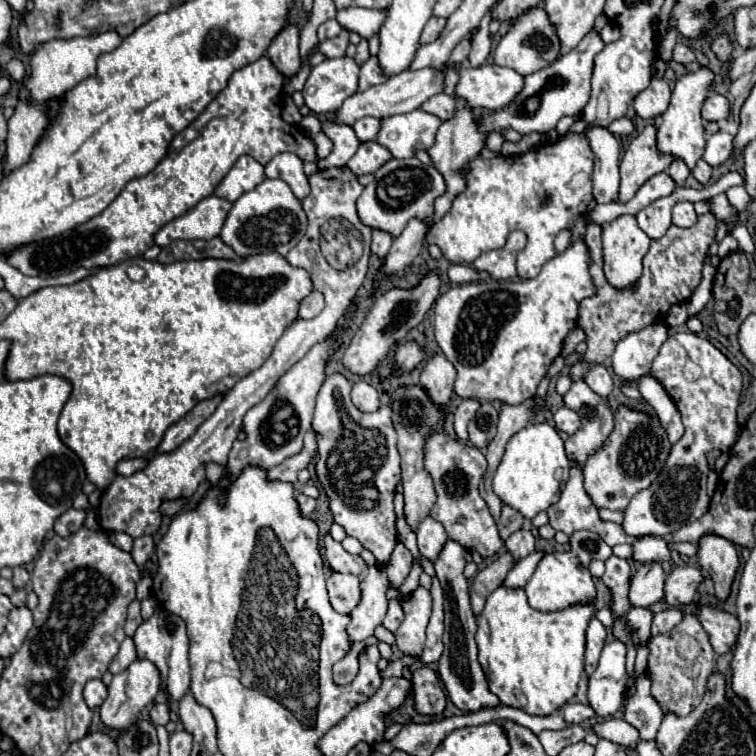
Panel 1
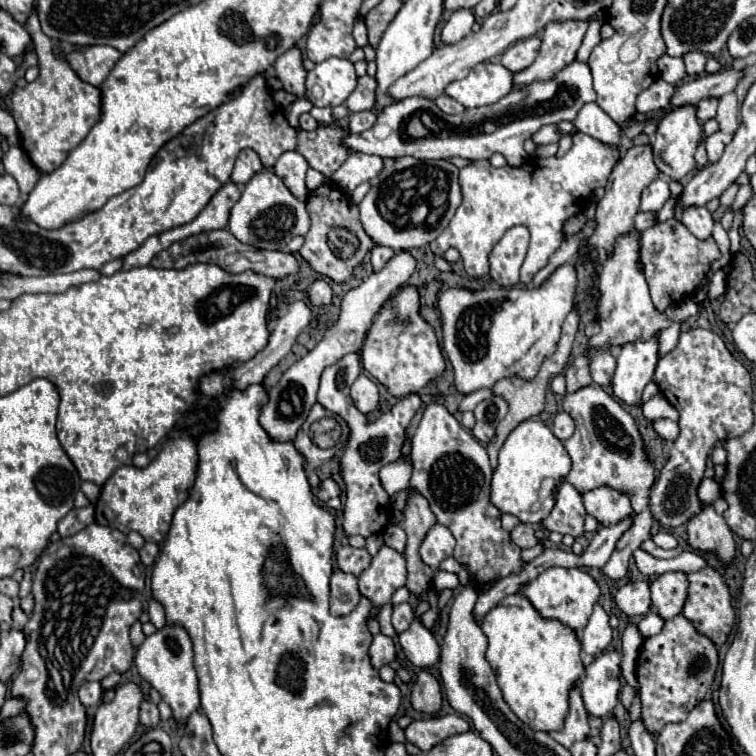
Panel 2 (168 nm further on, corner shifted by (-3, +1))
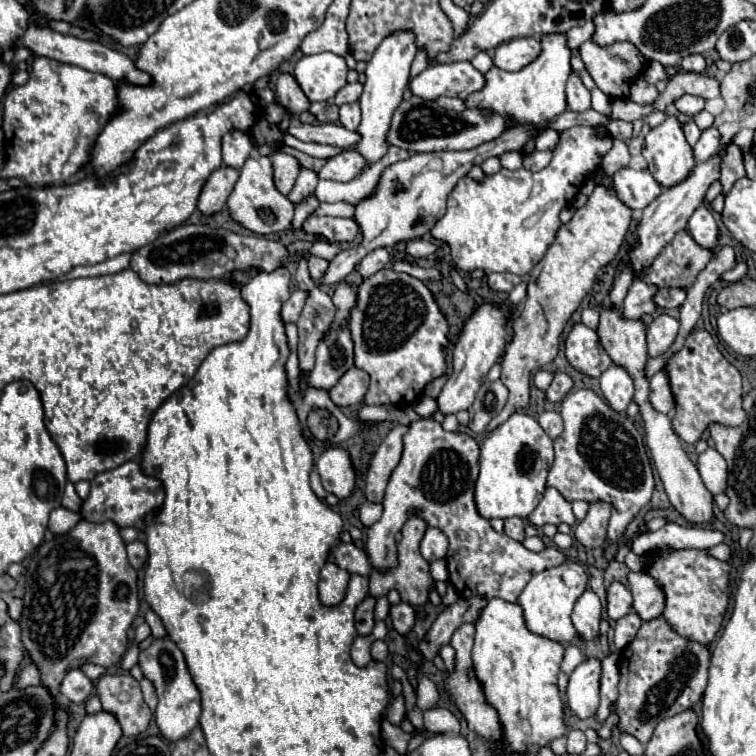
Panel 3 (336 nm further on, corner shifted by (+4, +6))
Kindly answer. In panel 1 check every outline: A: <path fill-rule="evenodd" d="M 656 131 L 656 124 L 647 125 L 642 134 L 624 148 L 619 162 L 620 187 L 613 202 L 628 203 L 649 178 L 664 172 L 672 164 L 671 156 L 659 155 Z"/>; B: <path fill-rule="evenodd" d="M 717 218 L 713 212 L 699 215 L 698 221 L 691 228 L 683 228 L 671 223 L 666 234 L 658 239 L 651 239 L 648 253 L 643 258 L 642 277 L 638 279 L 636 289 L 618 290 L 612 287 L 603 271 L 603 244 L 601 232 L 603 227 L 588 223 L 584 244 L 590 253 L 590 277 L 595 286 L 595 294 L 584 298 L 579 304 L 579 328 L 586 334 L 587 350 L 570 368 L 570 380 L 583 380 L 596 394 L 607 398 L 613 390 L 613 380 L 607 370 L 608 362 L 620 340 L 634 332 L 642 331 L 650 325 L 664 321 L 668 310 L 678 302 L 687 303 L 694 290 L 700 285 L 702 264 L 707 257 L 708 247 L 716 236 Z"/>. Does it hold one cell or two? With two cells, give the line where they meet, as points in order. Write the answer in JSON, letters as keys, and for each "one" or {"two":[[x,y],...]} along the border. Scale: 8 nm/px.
{"A":"one","B":{"two":[[607,364],[598,363],[593,365],[585,372],[583,378]]}}

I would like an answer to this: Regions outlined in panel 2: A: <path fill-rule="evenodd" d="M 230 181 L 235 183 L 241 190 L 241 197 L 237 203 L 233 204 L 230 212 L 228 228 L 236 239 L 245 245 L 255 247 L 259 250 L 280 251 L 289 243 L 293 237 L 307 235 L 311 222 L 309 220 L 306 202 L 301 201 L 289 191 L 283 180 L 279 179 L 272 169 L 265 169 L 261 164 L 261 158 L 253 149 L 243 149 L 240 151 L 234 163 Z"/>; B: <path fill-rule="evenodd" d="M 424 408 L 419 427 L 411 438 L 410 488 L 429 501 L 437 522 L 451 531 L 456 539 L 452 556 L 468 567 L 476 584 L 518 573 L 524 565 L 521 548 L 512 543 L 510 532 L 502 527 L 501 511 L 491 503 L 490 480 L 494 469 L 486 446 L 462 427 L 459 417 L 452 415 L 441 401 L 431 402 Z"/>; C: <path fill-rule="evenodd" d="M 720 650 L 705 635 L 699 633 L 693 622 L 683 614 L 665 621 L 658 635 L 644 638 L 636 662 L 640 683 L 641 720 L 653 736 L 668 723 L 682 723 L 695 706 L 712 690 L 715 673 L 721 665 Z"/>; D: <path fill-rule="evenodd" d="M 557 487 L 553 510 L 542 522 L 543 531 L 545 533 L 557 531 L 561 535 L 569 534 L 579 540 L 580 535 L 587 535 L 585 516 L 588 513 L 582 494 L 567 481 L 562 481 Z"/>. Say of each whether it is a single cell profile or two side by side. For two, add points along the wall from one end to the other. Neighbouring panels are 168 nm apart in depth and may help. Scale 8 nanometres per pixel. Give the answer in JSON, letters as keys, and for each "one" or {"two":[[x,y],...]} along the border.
{"A":{"two":[[264,169],[258,171],[240,188]]},"B":"one","C":"one","D":"one"}

